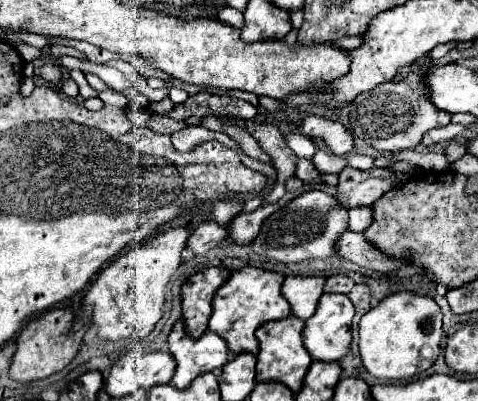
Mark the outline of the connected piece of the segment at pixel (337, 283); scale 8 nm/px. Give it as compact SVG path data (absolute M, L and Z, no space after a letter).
M331 275L331 277L327 277L327 281L325 281L325 293L343 293L343 295L347 295L351 289L353 289L353 279L351 277L347 277L347 275Z

